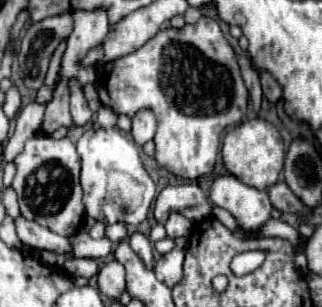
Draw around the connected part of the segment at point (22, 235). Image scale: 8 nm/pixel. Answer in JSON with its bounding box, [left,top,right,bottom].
[16,216,74,258]

